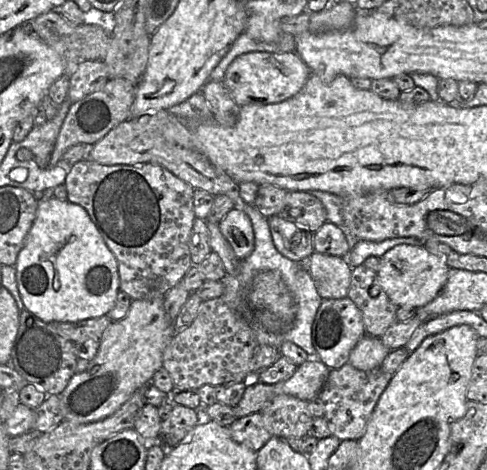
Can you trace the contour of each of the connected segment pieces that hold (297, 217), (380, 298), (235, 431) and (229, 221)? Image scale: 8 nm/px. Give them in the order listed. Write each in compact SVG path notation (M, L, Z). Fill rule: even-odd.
M288 191L284 206L278 215L307 227L313 233L327 222L326 210L321 201L306 191Z
M363 264L352 268L347 297L360 310L367 335L380 338L396 322L398 307L381 287L377 273Z
M261 413L237 419L230 425L232 439L258 452L272 437Z
M235 206L218 223L219 229L239 260L246 259L254 250L254 232L247 214Z

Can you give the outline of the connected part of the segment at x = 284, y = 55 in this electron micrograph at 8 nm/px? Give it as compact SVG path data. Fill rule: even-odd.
M249 52L228 66L222 83L236 104L275 104L294 97L306 84L311 70L296 52Z

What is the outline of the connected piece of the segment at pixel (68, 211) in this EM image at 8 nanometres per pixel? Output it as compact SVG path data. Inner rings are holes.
M54 196L38 202L36 218L14 267L25 309L46 323L108 315L120 290L117 260L86 210Z

